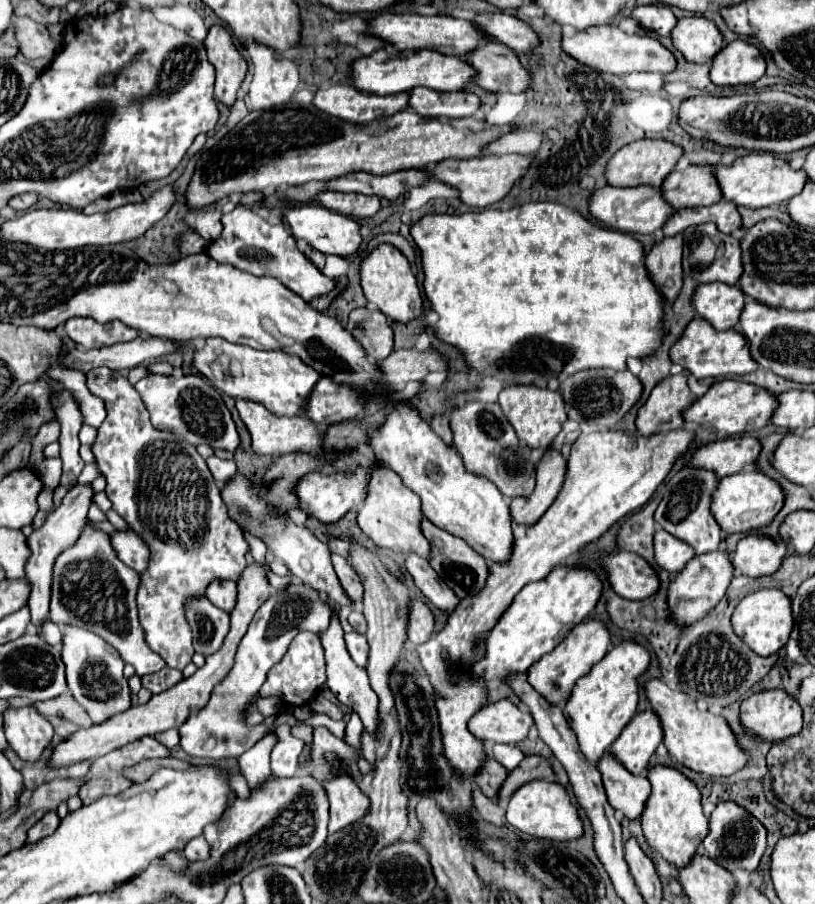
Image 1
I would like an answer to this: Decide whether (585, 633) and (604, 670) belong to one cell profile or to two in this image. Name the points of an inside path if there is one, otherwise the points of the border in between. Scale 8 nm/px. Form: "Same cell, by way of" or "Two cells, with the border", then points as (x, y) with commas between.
Two cells, with the border (562, 705), (567, 699), (570, 699), (575, 683), (580, 678), (583, 678), (583, 675), (587, 675), (605, 657), (614, 643)

